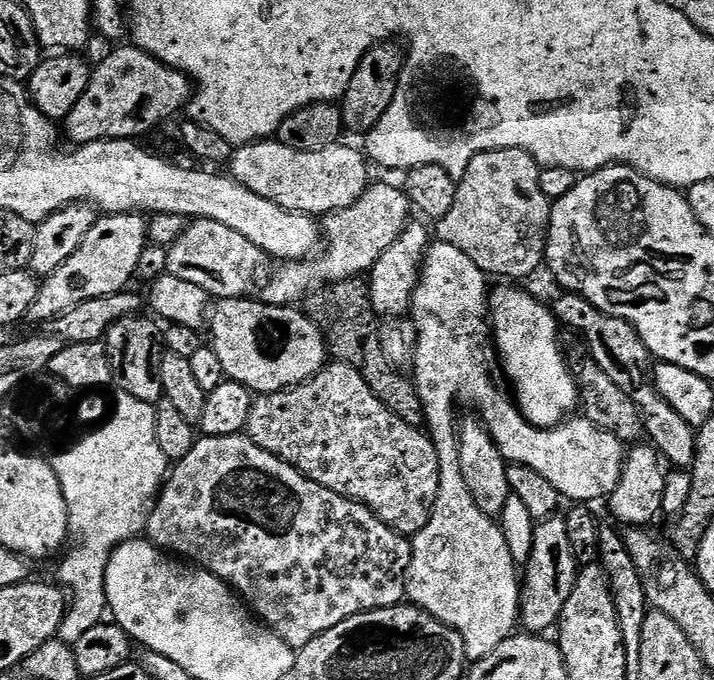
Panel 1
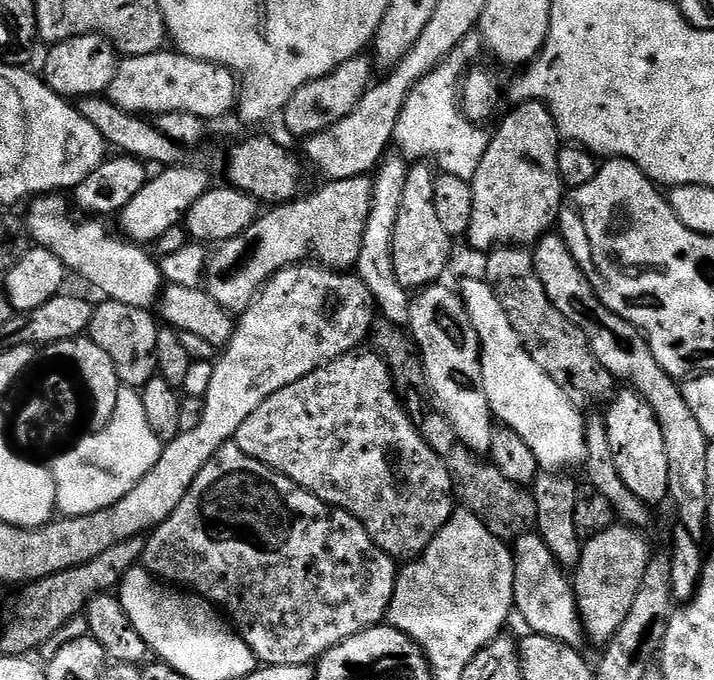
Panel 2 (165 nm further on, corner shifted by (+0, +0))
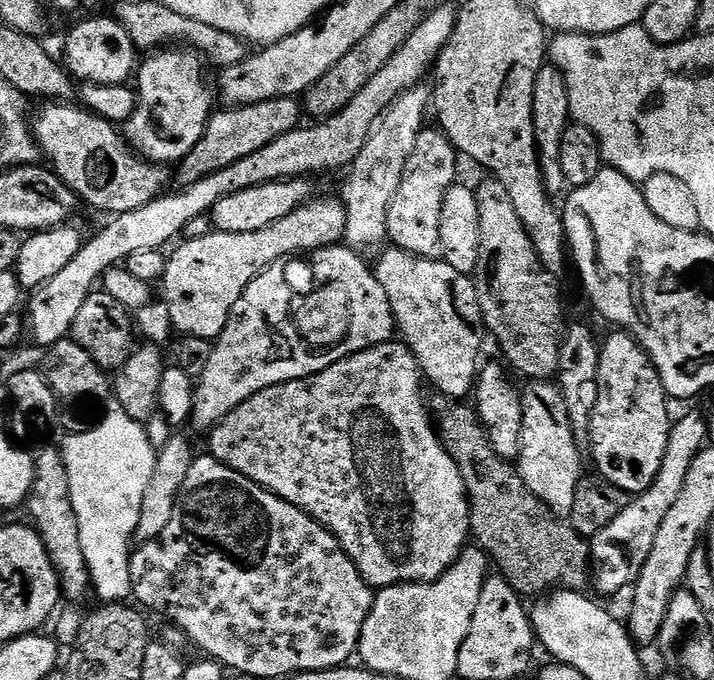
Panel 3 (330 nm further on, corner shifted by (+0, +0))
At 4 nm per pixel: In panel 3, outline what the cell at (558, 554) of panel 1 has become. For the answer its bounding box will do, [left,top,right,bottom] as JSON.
[514,380,582,517]

